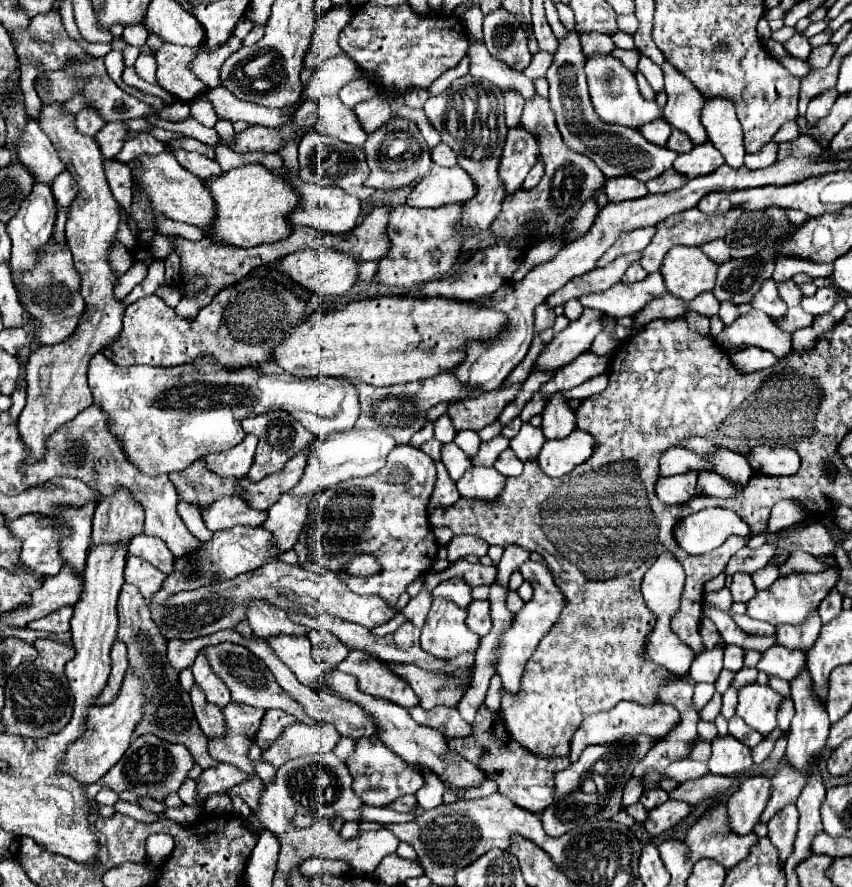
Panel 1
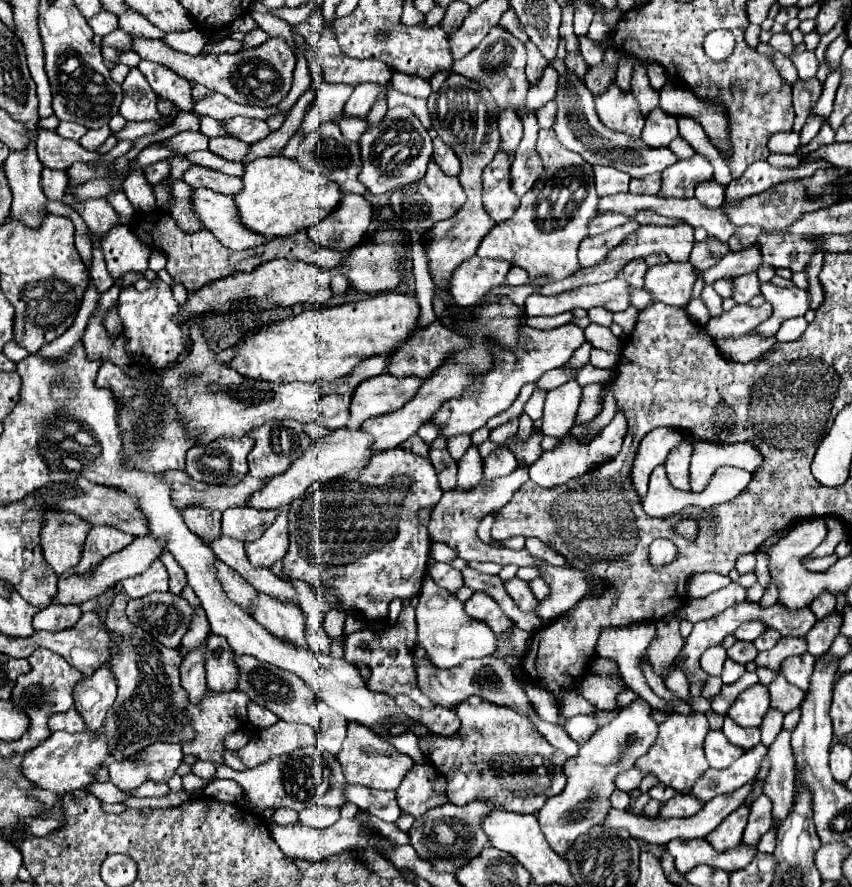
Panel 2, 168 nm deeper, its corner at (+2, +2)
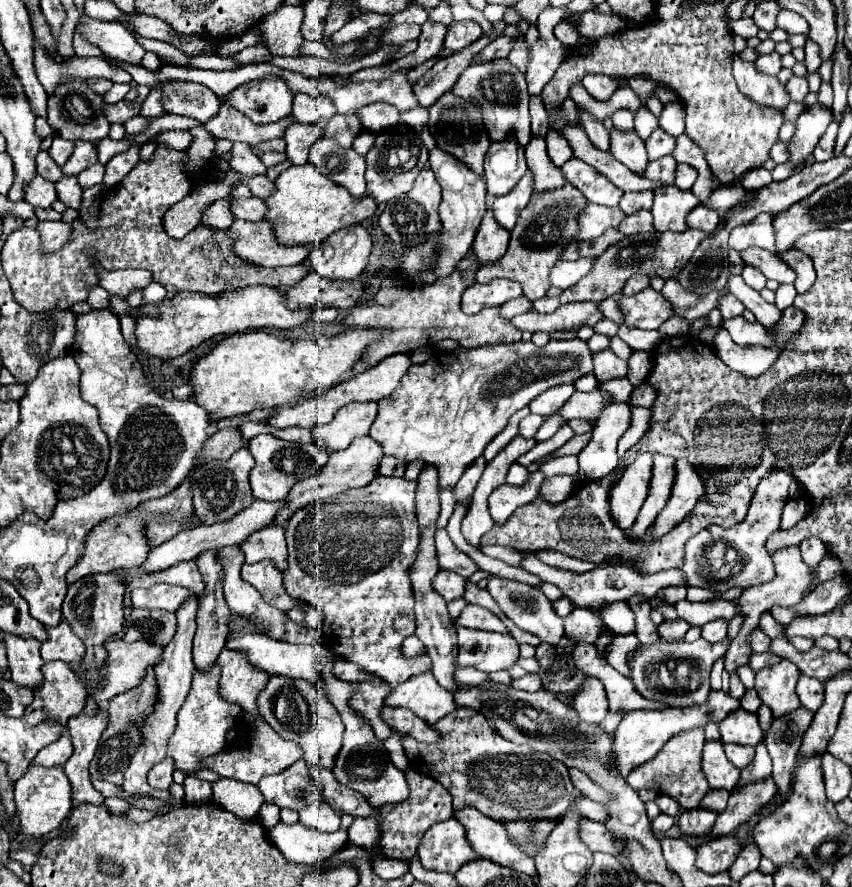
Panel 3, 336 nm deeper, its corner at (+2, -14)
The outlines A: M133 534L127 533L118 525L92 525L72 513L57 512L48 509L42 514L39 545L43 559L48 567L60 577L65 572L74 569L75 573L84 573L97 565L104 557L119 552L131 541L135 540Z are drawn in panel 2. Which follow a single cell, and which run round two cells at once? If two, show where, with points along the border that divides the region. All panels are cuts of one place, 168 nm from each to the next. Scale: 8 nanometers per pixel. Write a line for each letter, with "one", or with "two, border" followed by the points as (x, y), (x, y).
A: two, border (91, 526), (86, 533), (78, 562), (74, 568)

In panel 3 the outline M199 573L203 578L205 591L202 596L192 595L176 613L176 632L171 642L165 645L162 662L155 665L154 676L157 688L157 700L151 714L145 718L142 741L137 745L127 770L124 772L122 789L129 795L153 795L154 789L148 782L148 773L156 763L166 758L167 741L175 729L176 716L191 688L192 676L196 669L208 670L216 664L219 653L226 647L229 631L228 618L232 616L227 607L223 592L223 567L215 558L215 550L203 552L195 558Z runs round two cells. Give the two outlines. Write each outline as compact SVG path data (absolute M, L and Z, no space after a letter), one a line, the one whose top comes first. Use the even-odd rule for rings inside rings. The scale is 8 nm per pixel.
M215 550L203 552L200 556L195 558L199 573L203 578L205 591L202 596L197 598L198 608L196 612L196 624L193 645L192 658L195 668L198 670L208 670L216 664L219 653L222 652L223 647L226 647L226 636L229 631L228 618L232 616L231 609L227 607L223 592L223 567L215 558Z
M192 595L176 613L176 632L171 642L165 645L162 662L155 665L154 676L157 688L157 700L151 714L145 718L142 730L142 741L137 745L127 770L124 772L122 789L129 795L153 795L154 789L148 782L148 773L156 763L166 758L167 741L175 729L176 716L191 688L192 676L196 668L192 658L192 645L197 628L196 612L198 608L197 596Z

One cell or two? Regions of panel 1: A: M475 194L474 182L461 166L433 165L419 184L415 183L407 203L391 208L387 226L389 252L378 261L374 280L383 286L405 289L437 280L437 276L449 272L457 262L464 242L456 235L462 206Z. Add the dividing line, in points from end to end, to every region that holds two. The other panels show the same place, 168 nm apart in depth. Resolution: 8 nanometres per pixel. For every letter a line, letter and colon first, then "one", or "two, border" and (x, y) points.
A: two, border (405, 203), (416, 207), (432, 208), (446, 203), (462, 203)

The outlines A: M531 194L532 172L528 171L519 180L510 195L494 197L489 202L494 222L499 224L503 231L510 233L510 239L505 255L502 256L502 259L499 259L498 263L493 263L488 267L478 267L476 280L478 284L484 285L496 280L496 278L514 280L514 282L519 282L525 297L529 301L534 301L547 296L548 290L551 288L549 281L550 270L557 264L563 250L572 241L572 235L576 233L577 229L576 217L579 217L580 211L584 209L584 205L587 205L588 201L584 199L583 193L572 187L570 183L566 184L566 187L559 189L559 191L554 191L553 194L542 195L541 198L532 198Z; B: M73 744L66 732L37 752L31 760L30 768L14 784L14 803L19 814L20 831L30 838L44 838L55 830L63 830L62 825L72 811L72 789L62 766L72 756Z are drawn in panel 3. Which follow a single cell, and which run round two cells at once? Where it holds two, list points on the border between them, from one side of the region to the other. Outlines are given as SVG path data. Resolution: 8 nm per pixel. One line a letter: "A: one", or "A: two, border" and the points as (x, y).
A: two, border (532, 198), (519, 213), (511, 232)
B: two, border (31, 765), (46, 767), (61, 767)

